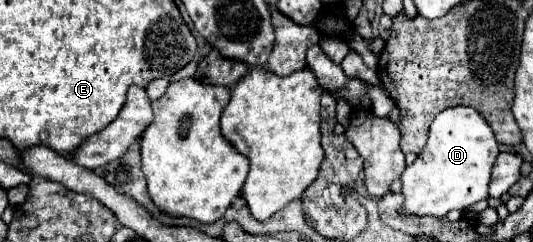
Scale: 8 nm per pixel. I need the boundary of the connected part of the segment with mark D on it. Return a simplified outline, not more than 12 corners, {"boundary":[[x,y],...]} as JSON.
{"boundary":[[469,106],[437,114],[405,168],[403,212],[489,196],[499,142]]}

